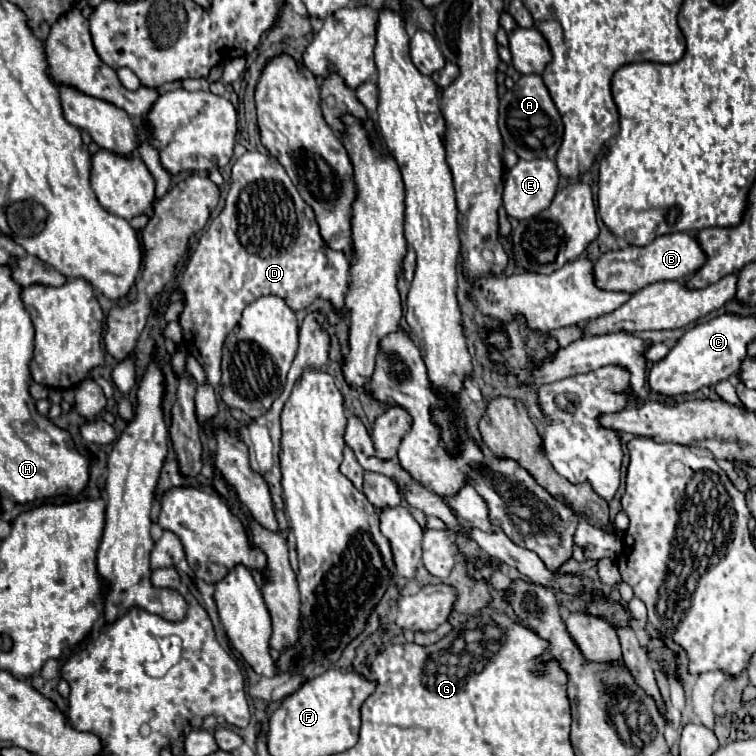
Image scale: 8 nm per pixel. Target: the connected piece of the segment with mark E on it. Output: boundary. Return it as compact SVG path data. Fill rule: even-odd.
M518 160L516 166L512 166L508 170L508 176L506 176L506 182L504 182L504 208L508 212L508 216L516 218L516 220L524 220L524 218L532 218L534 214L542 212L544 208L550 206L554 194L556 194L556 188L558 188L558 168L552 160Z

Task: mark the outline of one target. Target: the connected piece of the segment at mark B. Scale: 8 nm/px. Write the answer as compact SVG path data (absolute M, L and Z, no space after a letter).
M674 232L658 236L648 246L628 246L624 250L606 252L600 260L596 260L594 276L596 284L604 290L616 292L638 292L660 280L684 280L690 278L698 268L706 262L706 254L702 252L698 240L690 232Z

